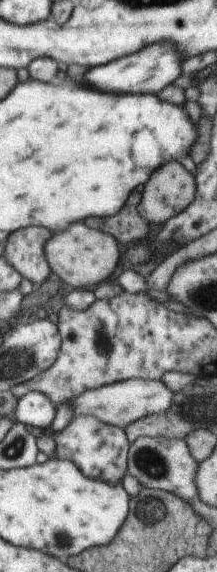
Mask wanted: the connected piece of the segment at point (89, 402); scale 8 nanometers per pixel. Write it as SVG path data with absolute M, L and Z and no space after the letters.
M135 378L109 384L97 389L85 390L80 396L72 397L67 403L73 408L73 421L76 417L93 416L107 425L125 429L130 423L145 416L166 412L176 394L167 389L161 381Z

